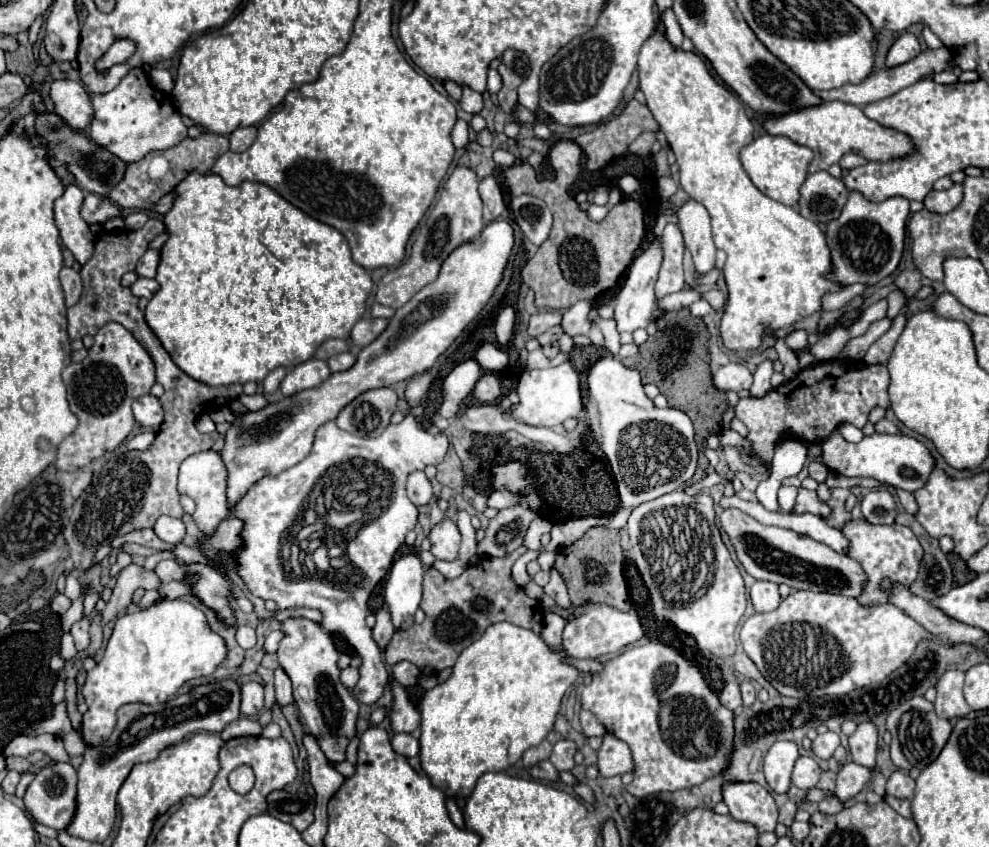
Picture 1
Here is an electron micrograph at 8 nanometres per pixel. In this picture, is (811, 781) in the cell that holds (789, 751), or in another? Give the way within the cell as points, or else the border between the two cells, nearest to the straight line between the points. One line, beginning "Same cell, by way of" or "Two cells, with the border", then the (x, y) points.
Two cells, with the border (792, 785), (792, 771), (795, 762), (797, 761), (797, 758), (799, 758), (802, 752)

